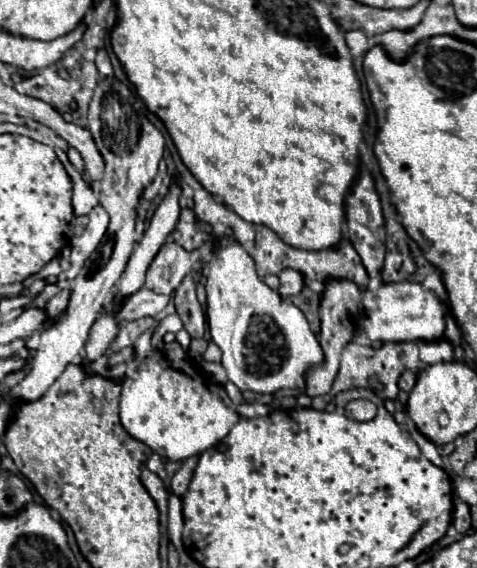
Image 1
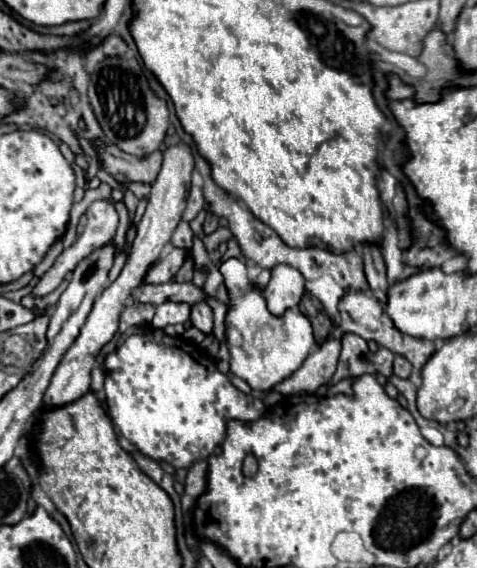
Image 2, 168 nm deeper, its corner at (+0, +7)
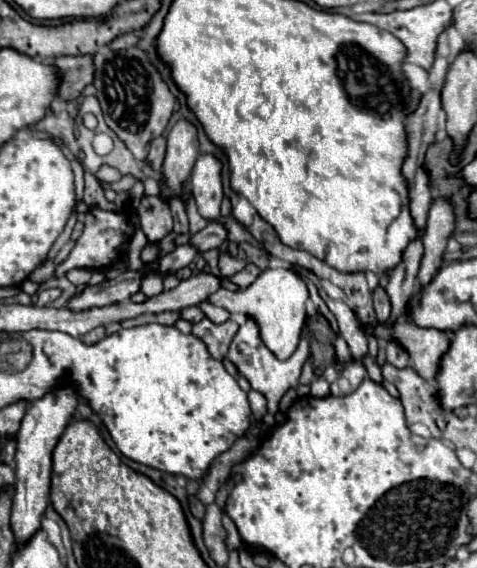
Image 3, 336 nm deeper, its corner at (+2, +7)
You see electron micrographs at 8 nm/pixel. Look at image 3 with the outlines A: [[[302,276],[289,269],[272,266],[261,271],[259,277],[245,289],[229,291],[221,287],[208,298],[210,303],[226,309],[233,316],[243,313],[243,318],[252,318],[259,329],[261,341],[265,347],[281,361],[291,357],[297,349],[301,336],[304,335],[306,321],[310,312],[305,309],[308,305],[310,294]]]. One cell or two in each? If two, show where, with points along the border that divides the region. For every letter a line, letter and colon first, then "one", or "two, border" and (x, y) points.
A: one

